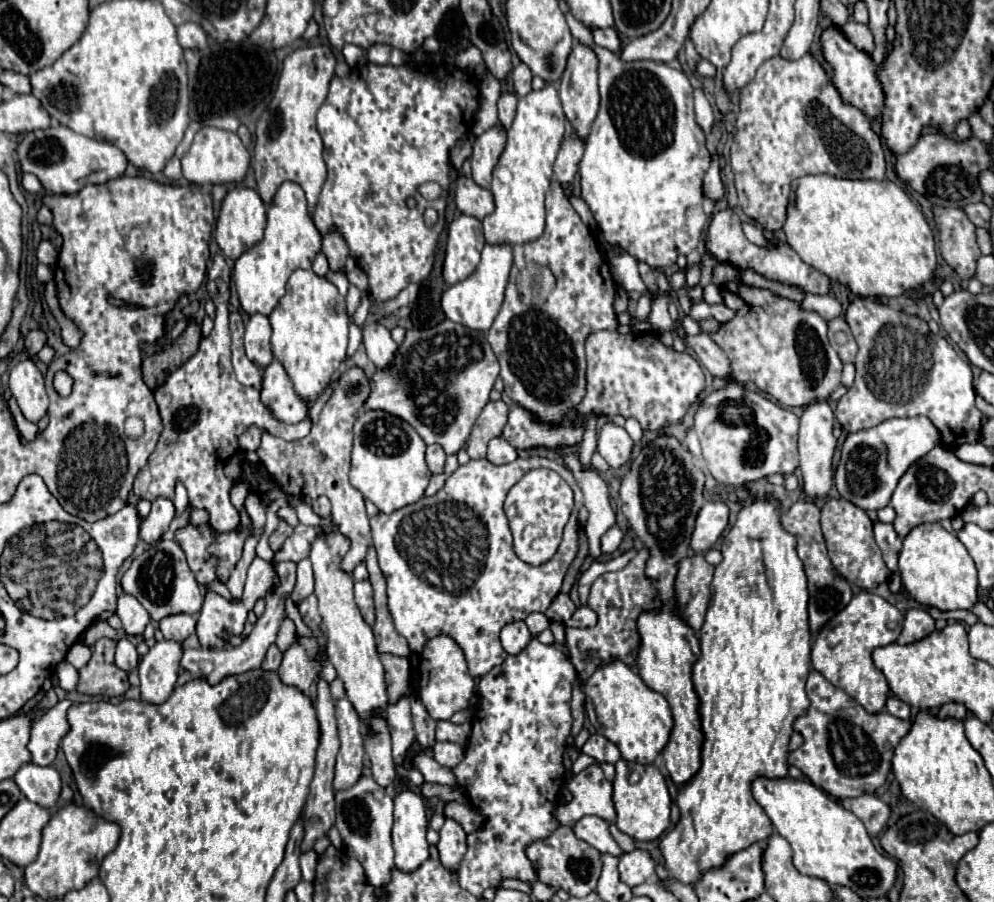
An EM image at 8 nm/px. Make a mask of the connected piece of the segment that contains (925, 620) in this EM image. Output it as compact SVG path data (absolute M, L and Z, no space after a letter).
M911 608L905 614L903 632L899 636L899 644L909 644L925 638L935 630L935 620L923 608Z

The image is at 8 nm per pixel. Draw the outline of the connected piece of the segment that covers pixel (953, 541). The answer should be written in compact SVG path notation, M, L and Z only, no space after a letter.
M919 524L905 538L899 552L899 572L903 586L923 606L935 606L939 610L969 610L977 602L977 568L965 546L953 532L947 532L941 524Z

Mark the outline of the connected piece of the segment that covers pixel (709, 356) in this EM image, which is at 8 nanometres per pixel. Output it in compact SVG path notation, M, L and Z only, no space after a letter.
M683 334L683 340L685 344L695 350L699 362L703 362L703 366L713 374L713 376L719 376L719 378L727 378L731 374L731 366L729 366L729 358L727 354L707 336L707 334Z

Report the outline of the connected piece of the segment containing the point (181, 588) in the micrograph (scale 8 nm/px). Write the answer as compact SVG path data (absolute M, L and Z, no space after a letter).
M159 540L151 544L141 556L137 556L131 562L129 570L121 578L121 586L123 592L135 596L145 606L145 610L151 614L153 620L161 620L165 616L179 614L179 612L195 614L203 606L201 588L191 568L187 566L183 550L175 540Z

